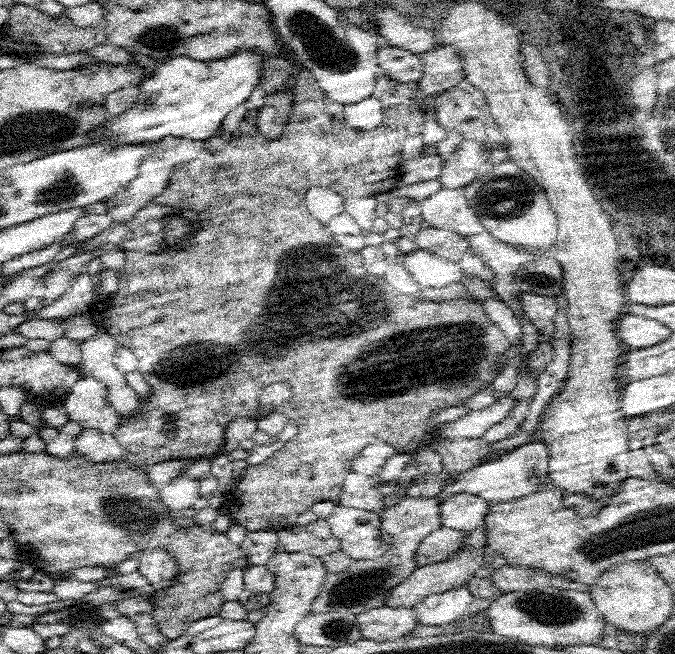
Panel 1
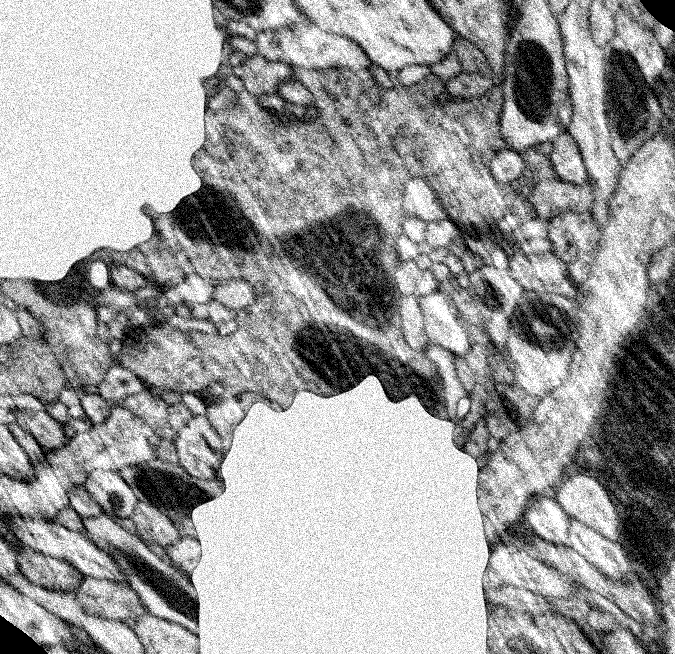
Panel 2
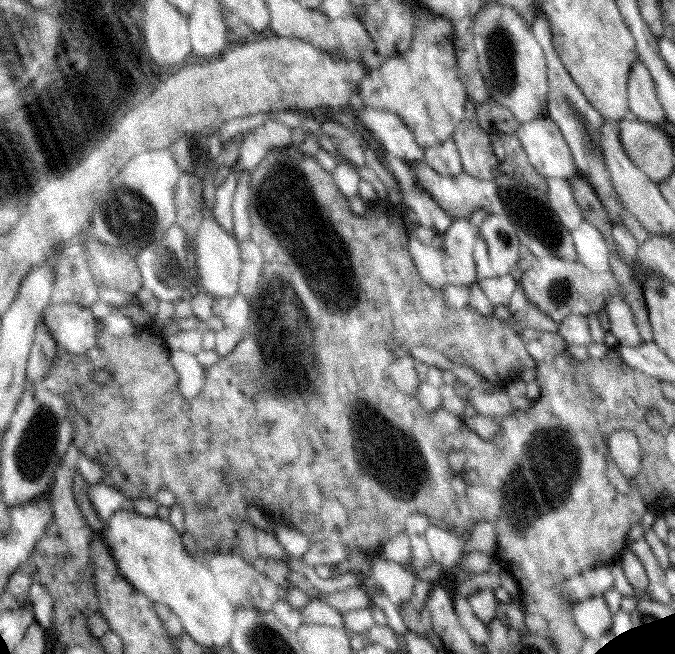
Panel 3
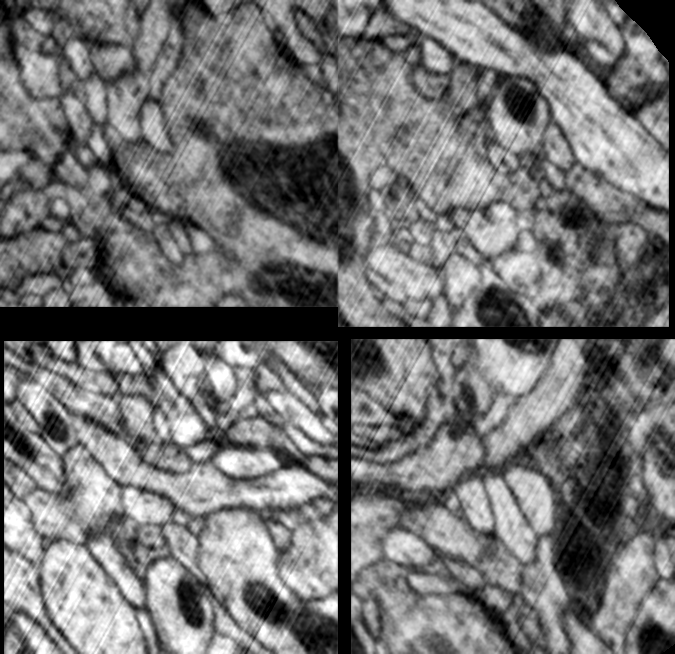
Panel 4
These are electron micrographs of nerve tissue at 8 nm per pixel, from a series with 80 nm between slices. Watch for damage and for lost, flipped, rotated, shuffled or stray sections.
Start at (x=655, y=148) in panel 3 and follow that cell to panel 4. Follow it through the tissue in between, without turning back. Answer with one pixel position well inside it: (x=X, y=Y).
(x=96, y=498)

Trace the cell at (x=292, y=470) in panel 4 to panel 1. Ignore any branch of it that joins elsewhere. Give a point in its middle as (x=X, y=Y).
(x=456, y=572)

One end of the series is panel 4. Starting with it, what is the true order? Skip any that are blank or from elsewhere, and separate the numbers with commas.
4, 1, 2, 3

